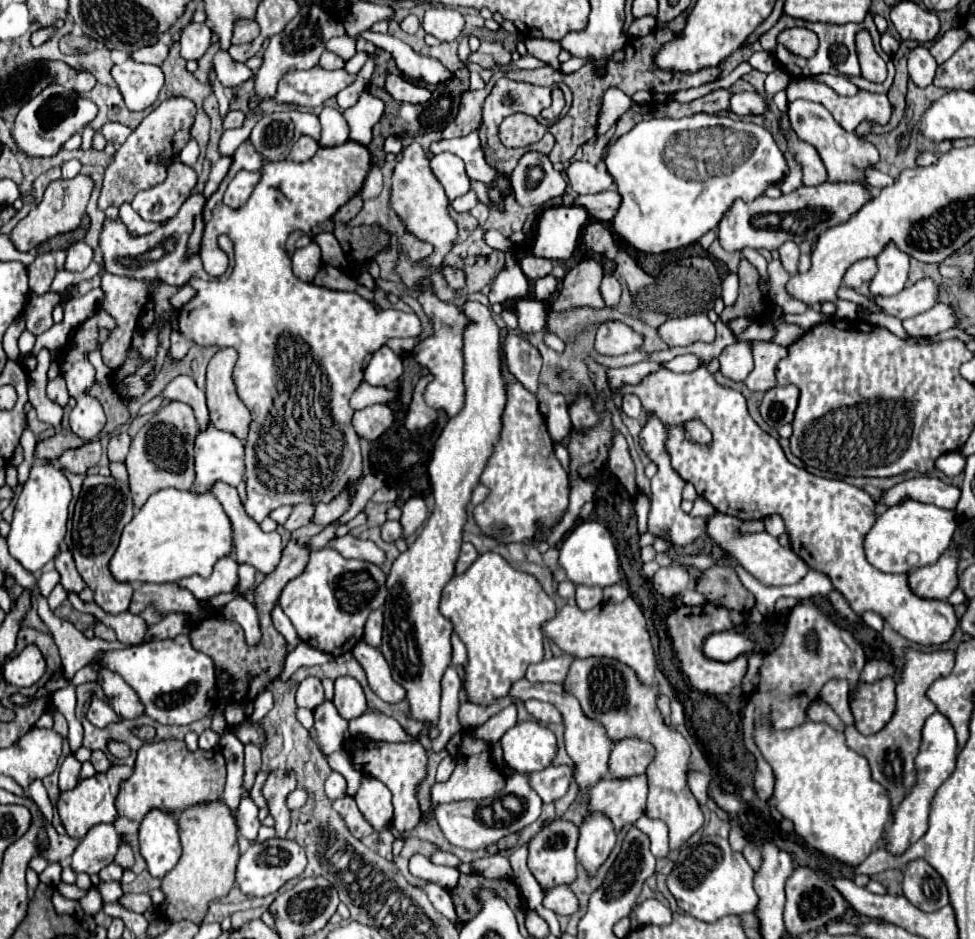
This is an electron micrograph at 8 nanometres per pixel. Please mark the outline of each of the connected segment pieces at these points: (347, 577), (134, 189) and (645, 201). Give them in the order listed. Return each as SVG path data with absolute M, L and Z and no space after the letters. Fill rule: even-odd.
M333 548L313 550L305 572L285 586L279 604L305 644L337 658L351 652L363 638L363 626L369 612L385 604L385 578L385 572L371 562L343 558Z
M167 100L161 102L135 130L133 134L121 144L121 148L115 154L115 160L109 164L109 168L105 170L105 180L103 180L103 190L101 190L101 198L99 198L99 208L105 210L107 206L123 206L119 208L119 216L121 220L125 220L129 232L133 232L133 236L143 236L153 232L155 228L159 228L161 224L155 222L145 222L133 208L131 208L131 200L139 190L145 188L153 188L157 184L161 184L161 180L165 180L167 176L167 168L161 168L161 164L153 164L153 156L157 156L157 152L169 152L169 156L173 156L173 160L179 156L181 148L187 144L189 136L189 128L193 126L193 104L189 104L189 100Z
M693 114L677 120L643 120L607 150L605 164L619 194L623 196L623 204L613 218L613 230L631 248L651 254L677 250L697 242L721 222L723 214L737 198L751 202L761 196L767 186L779 184L789 172L785 154L779 150L769 130L751 122L732 119L726 114ZM667 148L673 148L675 158L665 158Z

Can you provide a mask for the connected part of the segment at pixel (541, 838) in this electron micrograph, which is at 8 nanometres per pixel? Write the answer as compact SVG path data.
M553 820L531 838L527 866L531 874L535 876L535 880L539 882L539 886L543 888L543 892L549 892L561 884L575 882L577 878L577 856L575 856L577 840L579 840L579 828L569 820Z

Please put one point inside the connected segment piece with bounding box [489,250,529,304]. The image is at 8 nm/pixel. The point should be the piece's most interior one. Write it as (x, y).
(510, 283)

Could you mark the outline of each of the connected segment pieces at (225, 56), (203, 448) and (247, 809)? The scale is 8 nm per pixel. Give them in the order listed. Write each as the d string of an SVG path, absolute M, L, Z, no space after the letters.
M219 50L213 58L213 66L215 66L215 74L217 74L217 80L225 86L225 88L233 88L233 86L239 86L243 84L245 80L249 80L253 76L253 72L241 64L241 62L235 62L227 50Z
M213 426L197 434L195 440L195 486L193 492L201 494L211 490L217 480L237 486L245 478L243 442L231 432Z
M241 798L239 804L239 834L247 840L255 840L257 838L257 830L261 826L259 818L257 818L257 806L251 798Z

